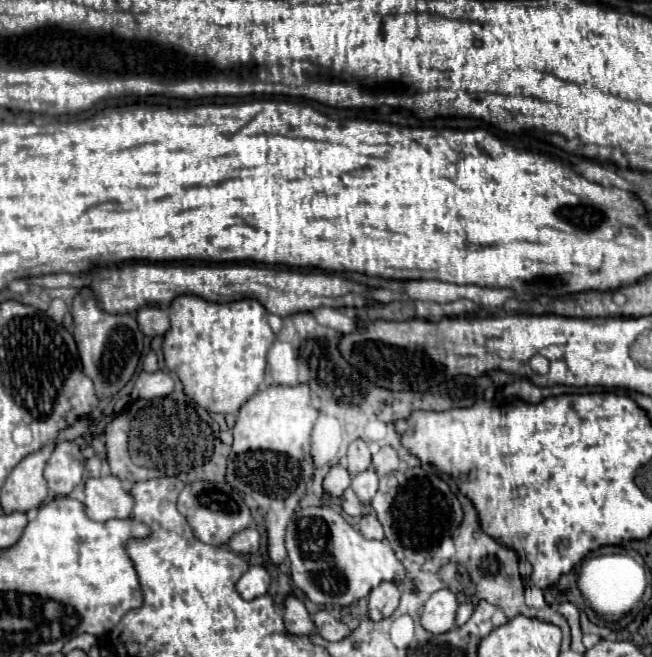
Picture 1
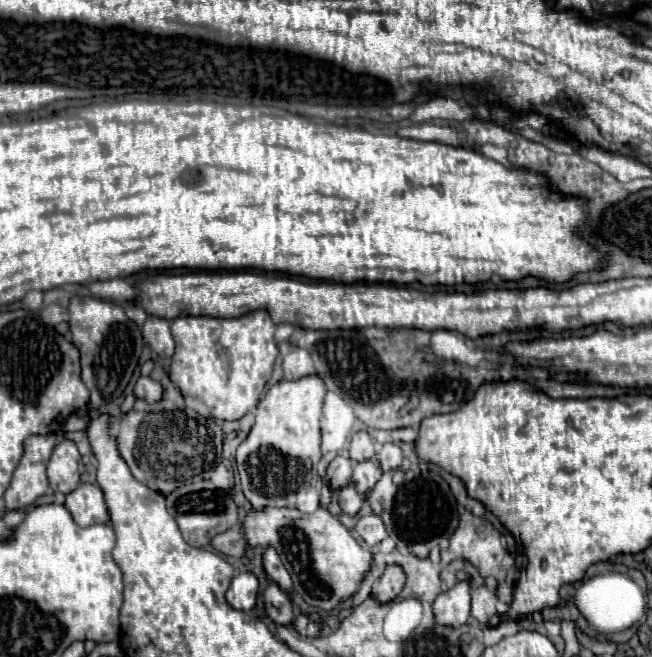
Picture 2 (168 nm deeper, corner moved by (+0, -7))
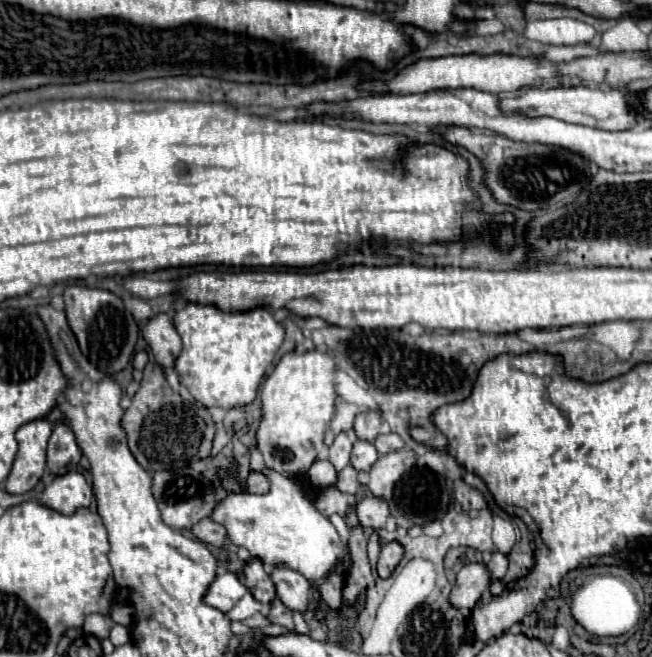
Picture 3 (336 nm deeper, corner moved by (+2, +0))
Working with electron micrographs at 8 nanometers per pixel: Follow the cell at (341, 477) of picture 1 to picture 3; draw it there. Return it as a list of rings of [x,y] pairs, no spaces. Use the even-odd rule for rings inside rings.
[[[344,431],[338,433],[334,443],[330,445],[330,463],[336,467],[336,471],[342,471],[342,467],[350,463],[350,451],[352,451],[352,441]]]

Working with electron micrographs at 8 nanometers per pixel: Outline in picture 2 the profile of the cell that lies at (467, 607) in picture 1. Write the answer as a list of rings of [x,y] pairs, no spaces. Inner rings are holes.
[[[480,586],[476,590],[472,590],[472,610],[470,616],[476,618],[480,624],[488,624],[490,618],[496,612],[496,594],[490,592],[486,586]]]

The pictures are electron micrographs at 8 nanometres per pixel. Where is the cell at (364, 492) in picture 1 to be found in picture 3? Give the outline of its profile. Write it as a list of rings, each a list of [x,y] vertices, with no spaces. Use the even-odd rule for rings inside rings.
[[[356,439],[354,447],[352,447],[352,461],[350,463],[358,471],[370,471],[370,467],[376,463],[376,459],[378,459],[378,451],[376,451],[374,443]]]

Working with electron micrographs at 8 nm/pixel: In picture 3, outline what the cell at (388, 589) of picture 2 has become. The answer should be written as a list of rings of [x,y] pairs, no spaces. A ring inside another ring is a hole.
[[[398,541],[384,543],[382,551],[380,551],[380,559],[378,559],[378,575],[384,579],[390,577],[392,569],[398,567],[402,555],[404,555],[404,547]]]

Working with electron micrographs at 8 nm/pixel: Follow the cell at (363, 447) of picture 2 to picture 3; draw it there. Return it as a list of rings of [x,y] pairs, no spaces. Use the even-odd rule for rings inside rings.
[[[370,409],[370,411],[364,411],[364,413],[356,415],[354,431],[356,431],[358,439],[374,441],[378,431],[380,431],[380,423],[382,423],[382,413],[378,409]]]

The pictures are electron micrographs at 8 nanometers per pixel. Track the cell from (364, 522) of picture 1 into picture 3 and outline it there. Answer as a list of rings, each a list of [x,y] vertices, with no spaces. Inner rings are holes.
[[[366,495],[356,507],[356,515],[358,515],[358,521],[360,521],[362,527],[378,529],[386,523],[390,509],[388,509],[388,503],[382,497]]]

